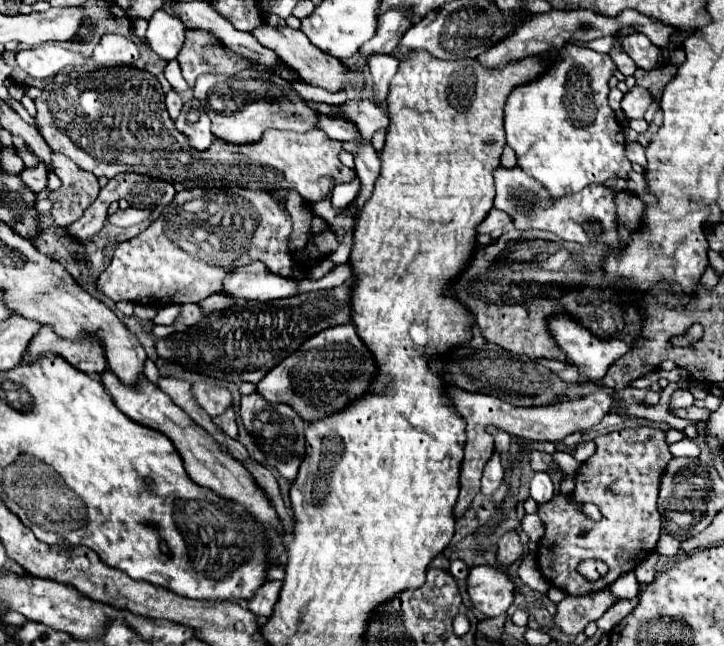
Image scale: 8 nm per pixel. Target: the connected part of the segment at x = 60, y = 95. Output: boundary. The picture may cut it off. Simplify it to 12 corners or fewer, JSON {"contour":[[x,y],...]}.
{"contour":[[60,72],[36,122],[98,178],[182,188],[294,188],[354,180],[316,128],[192,150],[158,78]]}

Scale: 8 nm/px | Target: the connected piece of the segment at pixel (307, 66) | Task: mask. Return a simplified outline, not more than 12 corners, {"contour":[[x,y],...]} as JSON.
{"contour":[[254,30],[262,46],[328,92],[358,90],[360,70],[320,54],[300,30]]}

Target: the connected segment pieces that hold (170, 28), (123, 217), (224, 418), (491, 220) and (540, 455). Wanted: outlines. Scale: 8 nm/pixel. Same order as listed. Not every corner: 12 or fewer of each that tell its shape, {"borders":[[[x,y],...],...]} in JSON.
{"borders":[[[160,8],[146,30],[150,48],[176,60],[186,26]],[[116,210],[110,224],[134,226],[150,216],[148,210]],[[232,408],[214,418],[230,438],[238,438],[236,414]],[[490,210],[478,232],[490,234],[504,228],[510,216],[502,210]],[[522,448],[530,452],[534,472],[550,472],[558,468],[554,458],[546,452]]]}

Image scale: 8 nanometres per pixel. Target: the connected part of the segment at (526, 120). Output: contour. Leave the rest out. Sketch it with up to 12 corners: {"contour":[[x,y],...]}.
{"contour":[[570,44],[504,106],[552,200],[628,178],[616,64]]}

